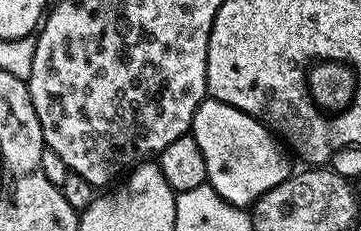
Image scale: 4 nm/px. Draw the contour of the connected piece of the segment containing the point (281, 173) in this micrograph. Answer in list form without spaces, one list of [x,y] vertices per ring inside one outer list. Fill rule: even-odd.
[[[213,98],[203,100],[194,115],[192,135],[200,146],[200,154],[204,154],[208,183],[220,198],[234,207],[249,209],[264,193],[272,190],[272,186],[280,186],[280,182],[292,174],[291,157],[279,137],[262,121],[231,104]]]

